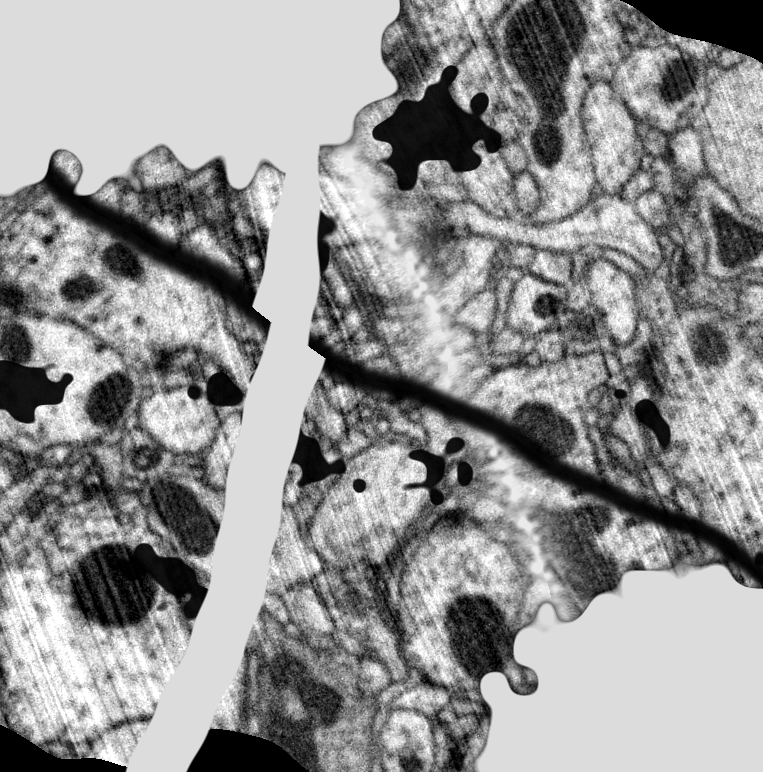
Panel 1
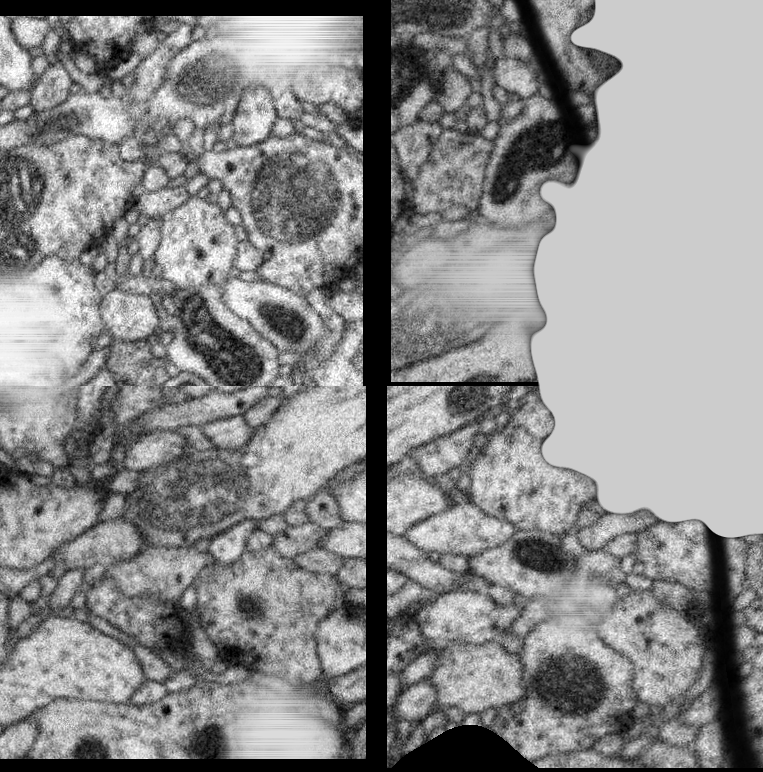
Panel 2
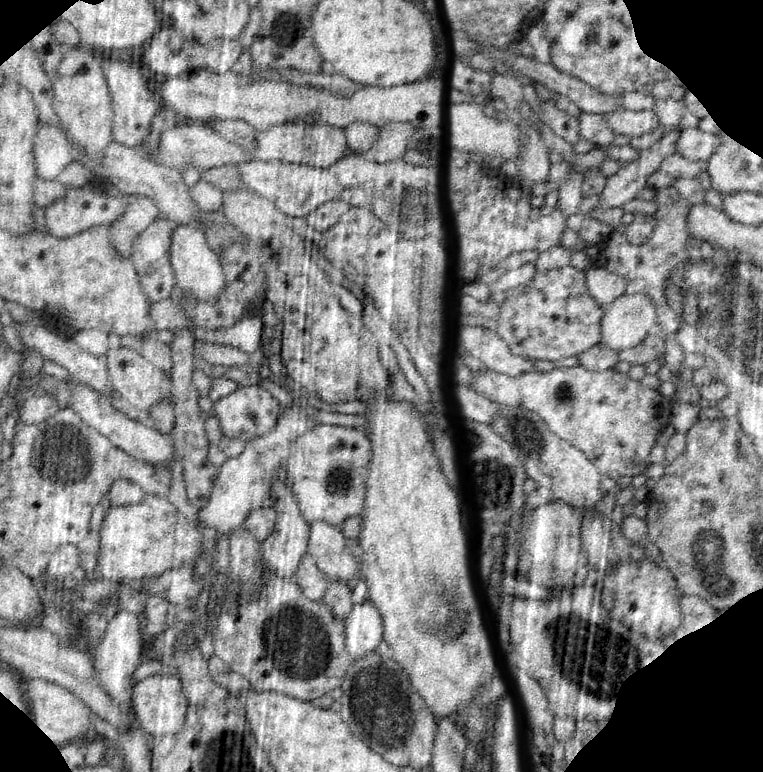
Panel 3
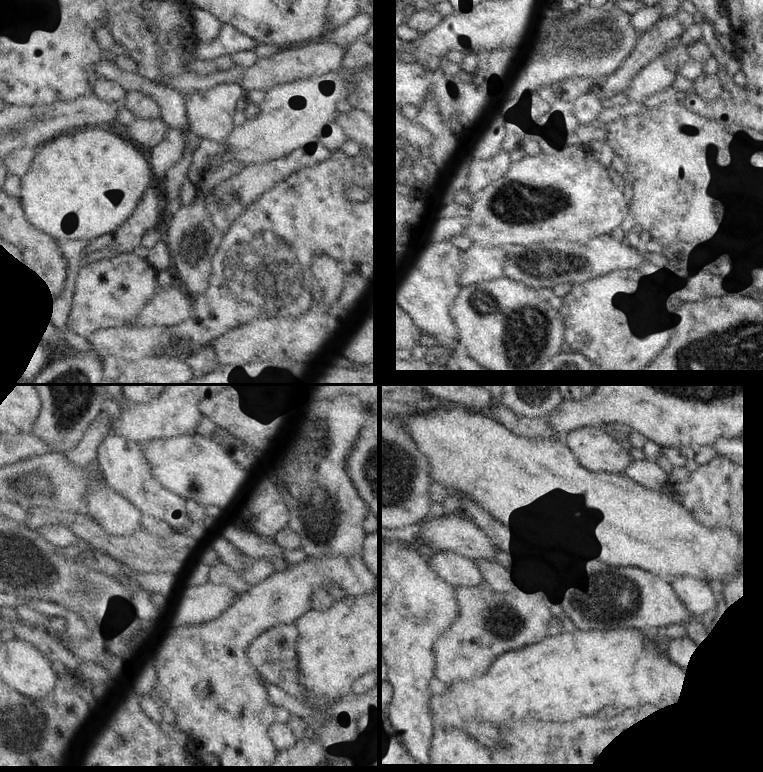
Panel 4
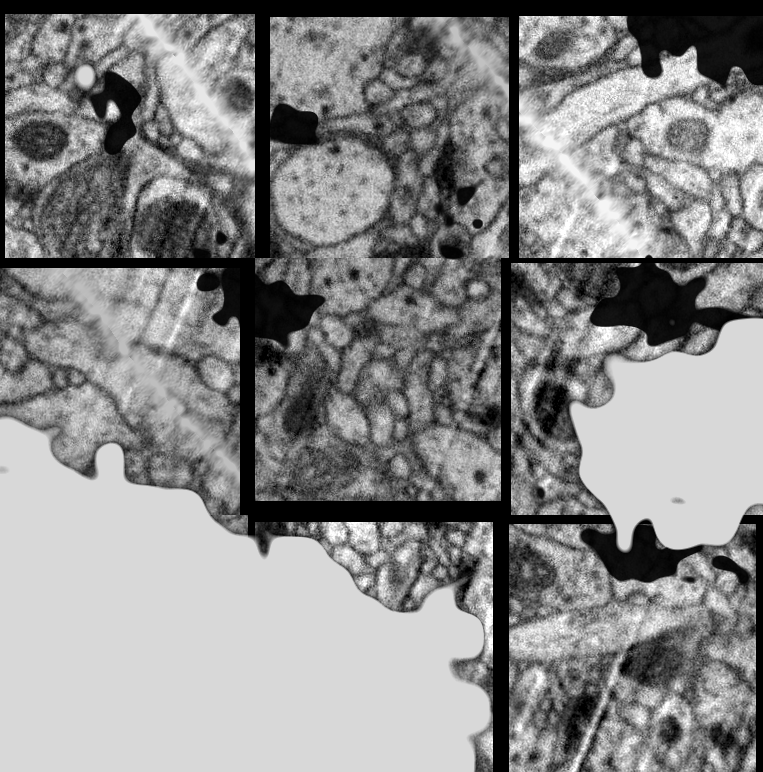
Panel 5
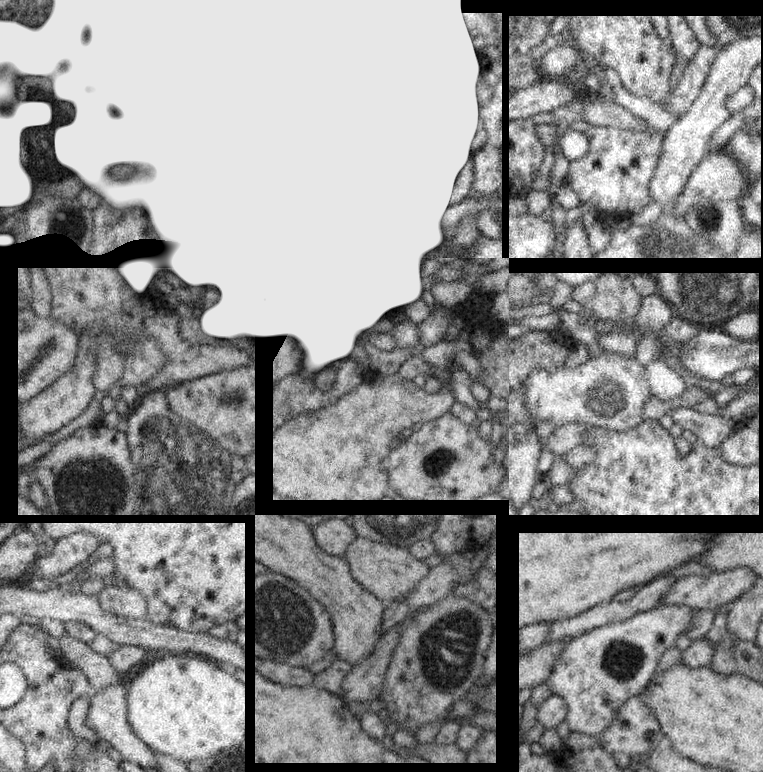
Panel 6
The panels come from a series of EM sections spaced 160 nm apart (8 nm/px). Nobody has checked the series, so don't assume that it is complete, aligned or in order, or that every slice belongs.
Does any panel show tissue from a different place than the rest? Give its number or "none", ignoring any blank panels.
1

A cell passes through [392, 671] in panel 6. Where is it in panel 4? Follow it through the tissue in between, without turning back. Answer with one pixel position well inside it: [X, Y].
[273, 656]

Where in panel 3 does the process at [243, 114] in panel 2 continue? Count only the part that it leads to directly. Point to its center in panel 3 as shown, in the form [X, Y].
[629, 317]

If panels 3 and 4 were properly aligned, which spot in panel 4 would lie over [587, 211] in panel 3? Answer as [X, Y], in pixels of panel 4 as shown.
[423, 97]

